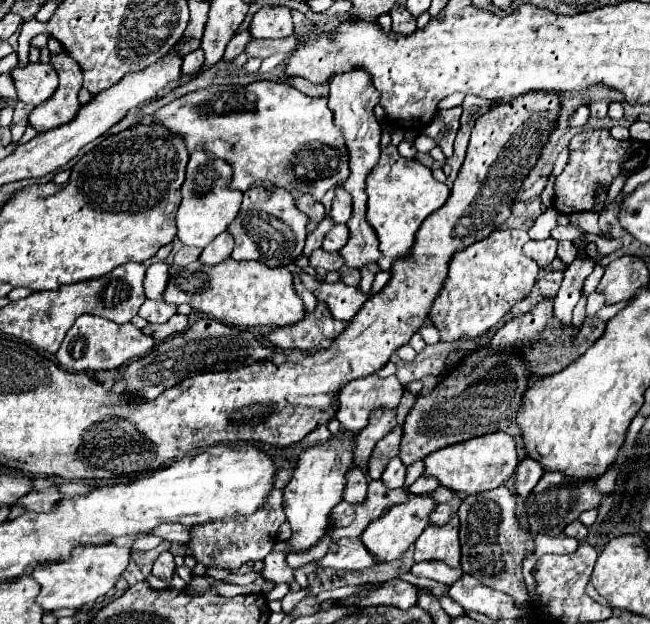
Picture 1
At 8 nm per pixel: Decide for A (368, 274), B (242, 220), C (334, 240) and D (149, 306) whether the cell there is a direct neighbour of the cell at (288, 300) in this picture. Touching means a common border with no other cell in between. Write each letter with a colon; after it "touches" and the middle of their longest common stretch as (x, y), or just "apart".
A: apart
B: touches (257, 260)
C: apart
D: touches (168, 302)

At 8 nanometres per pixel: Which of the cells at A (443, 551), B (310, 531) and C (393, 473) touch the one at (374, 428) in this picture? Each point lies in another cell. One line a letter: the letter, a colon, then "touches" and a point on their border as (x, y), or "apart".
A: apart
B: touches (354, 449)
C: apart

